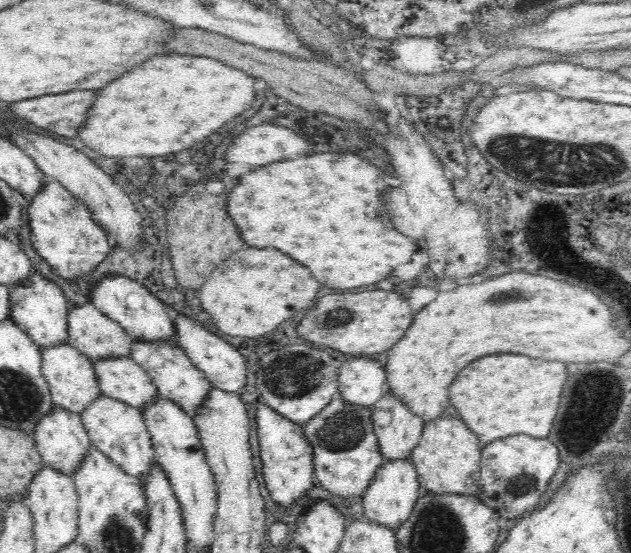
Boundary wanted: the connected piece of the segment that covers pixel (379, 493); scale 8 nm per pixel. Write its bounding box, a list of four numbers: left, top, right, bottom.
[361,459,423,530]

